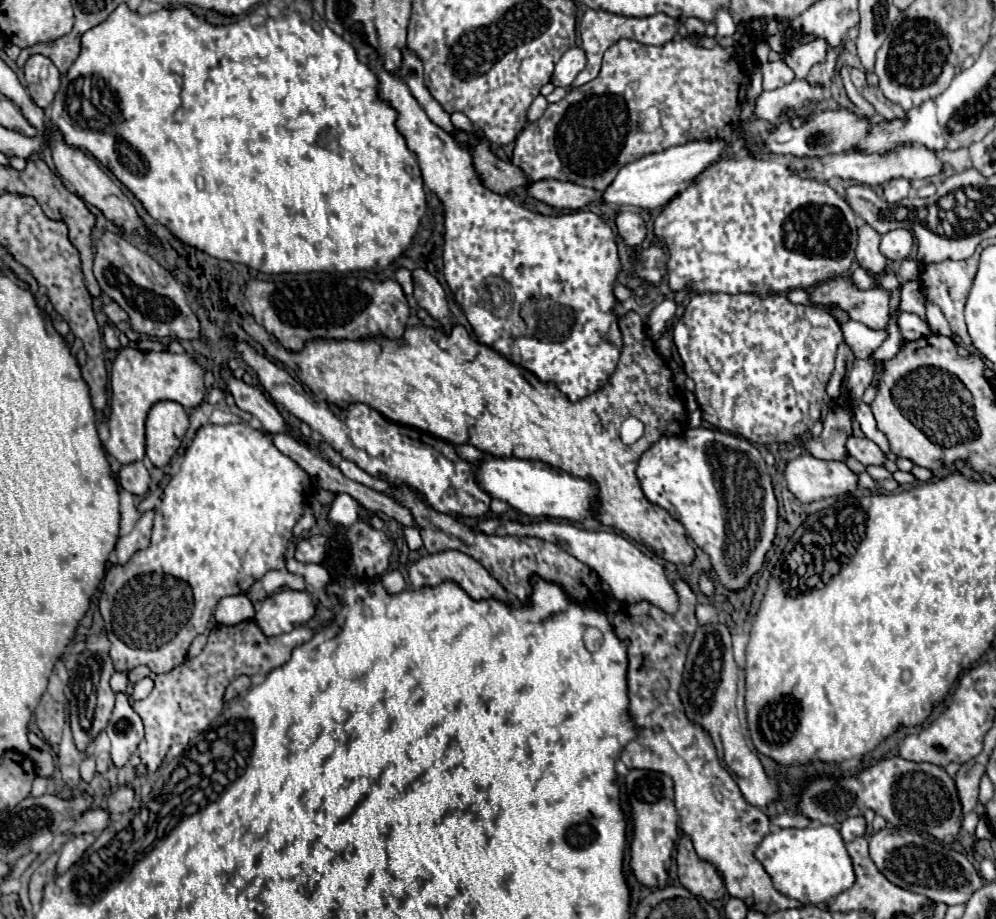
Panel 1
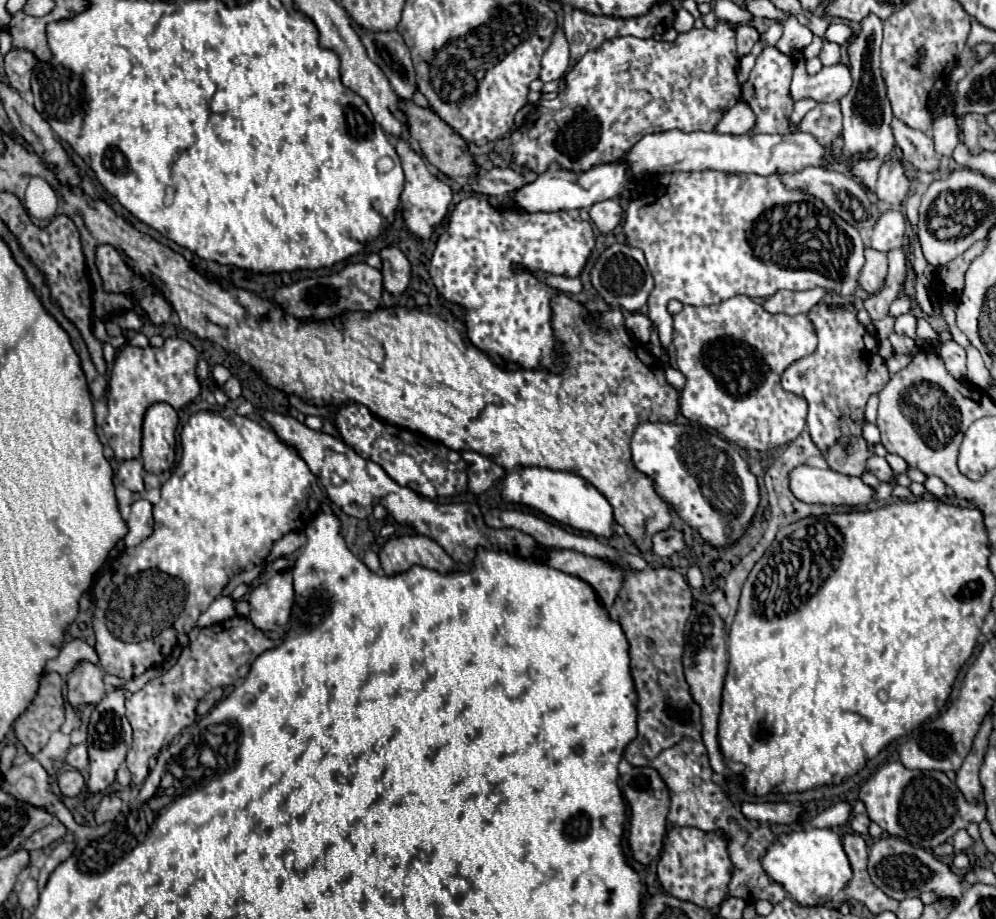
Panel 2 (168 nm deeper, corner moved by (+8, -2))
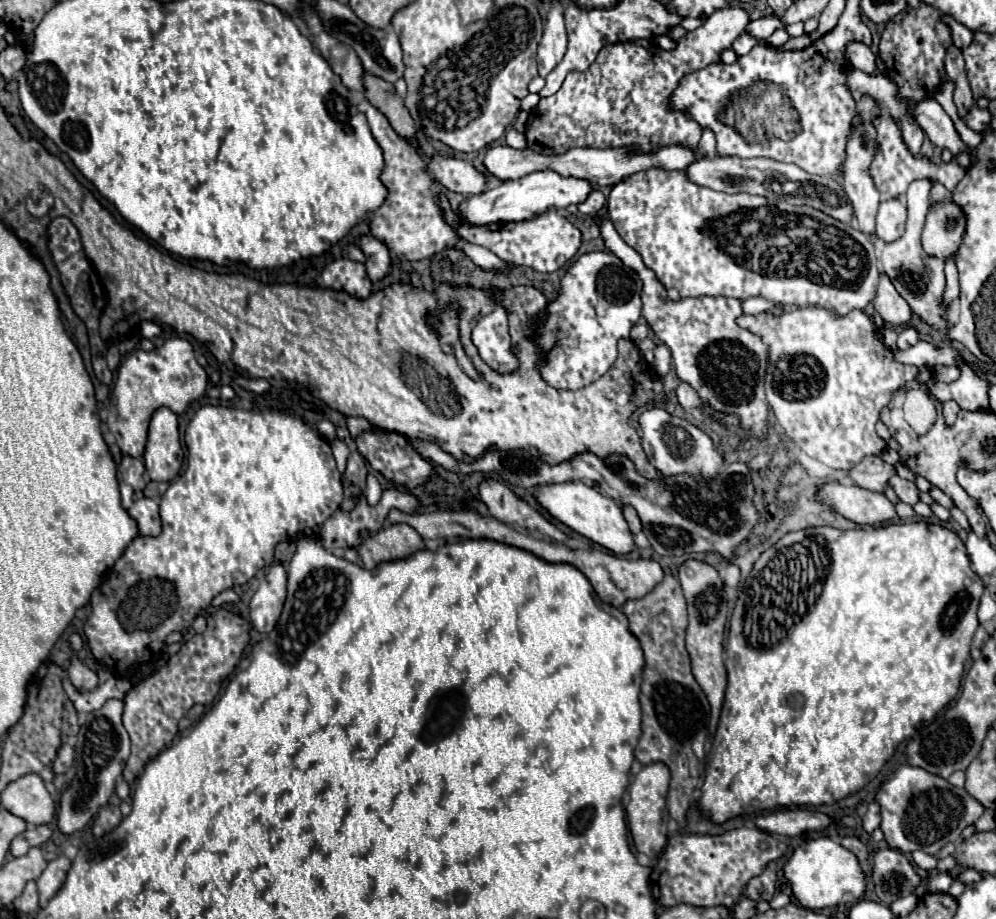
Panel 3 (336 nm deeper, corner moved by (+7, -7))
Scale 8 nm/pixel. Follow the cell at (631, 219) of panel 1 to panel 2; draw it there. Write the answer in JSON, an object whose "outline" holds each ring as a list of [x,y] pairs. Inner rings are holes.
{"outline":[[[606,199],[606,201],[600,201],[600,203],[594,203],[590,207],[590,219],[594,221],[596,229],[600,233],[608,233],[612,231],[616,225],[622,223],[622,207],[616,199]]]}

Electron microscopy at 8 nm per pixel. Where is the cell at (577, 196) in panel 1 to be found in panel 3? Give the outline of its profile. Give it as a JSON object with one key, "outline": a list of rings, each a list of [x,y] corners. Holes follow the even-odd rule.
{"outline":[[[433,156],[429,162],[429,170],[435,182],[441,182],[451,192],[459,192],[463,196],[477,196],[487,190],[487,174],[479,172],[467,160]]]}

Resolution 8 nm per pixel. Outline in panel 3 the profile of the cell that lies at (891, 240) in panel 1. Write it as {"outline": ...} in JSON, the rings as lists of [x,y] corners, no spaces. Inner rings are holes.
{"outline":[[[885,200],[877,212],[877,238],[893,242],[903,236],[907,220],[907,208],[901,200]]]}

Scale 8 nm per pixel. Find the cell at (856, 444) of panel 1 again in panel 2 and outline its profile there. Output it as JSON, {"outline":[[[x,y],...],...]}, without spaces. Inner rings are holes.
{"outline":[[[872,455],[872,457],[868,459],[868,471],[870,471],[870,473],[874,473],[880,481],[894,483],[894,471],[892,471],[892,469],[890,469],[890,465],[886,463],[886,459],[882,459],[882,457]]]}

